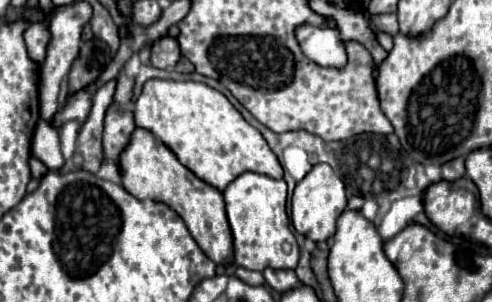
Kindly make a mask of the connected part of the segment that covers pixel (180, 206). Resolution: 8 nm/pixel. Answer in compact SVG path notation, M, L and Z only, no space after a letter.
M145 128L133 130L129 144L119 156L119 168L121 168L123 188L129 194L133 194L137 200L165 202L183 218L199 248L215 264L229 266L233 262L233 238L225 216L223 194L217 188L203 182L201 178L197 178L187 166L183 166L177 160L177 156L153 132Z

